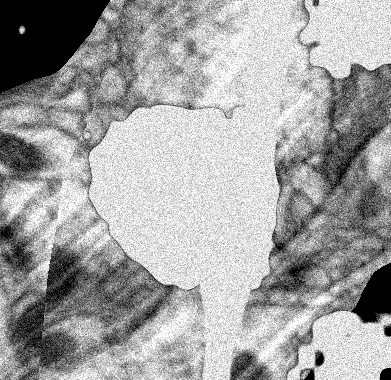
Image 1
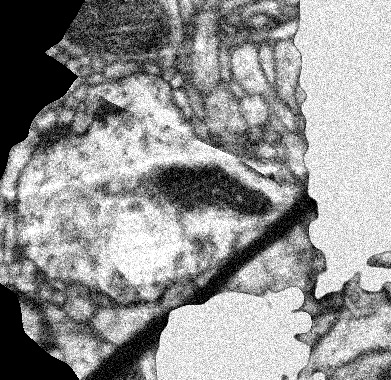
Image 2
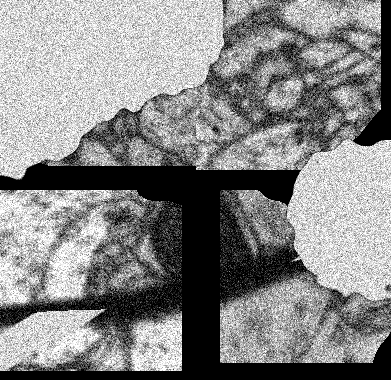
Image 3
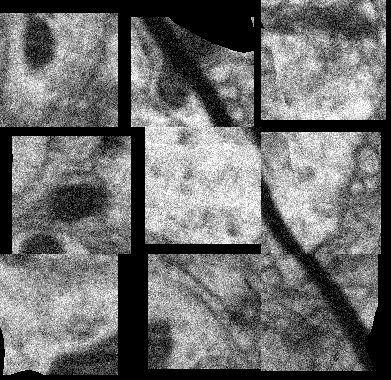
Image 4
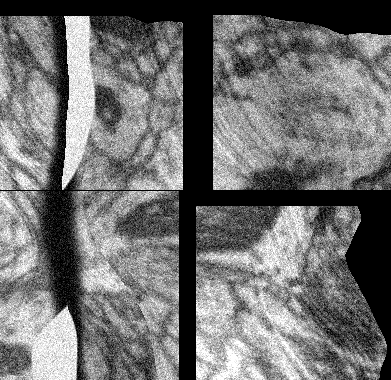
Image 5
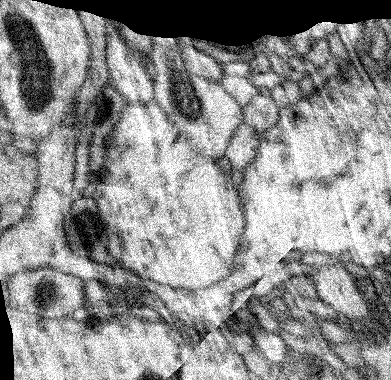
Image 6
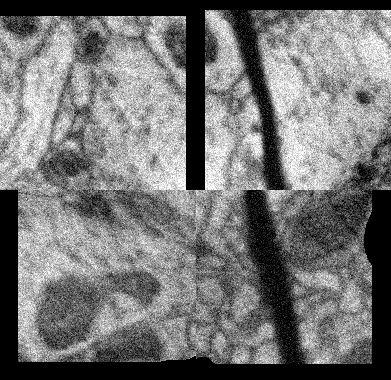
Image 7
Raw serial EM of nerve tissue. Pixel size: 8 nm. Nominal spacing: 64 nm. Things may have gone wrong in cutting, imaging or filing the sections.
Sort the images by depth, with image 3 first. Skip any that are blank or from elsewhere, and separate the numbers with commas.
3, 4, 1, 6, 7, 2, 5

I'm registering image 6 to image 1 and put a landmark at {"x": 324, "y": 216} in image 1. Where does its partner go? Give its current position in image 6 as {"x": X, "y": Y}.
{"x": 324, "y": 306}

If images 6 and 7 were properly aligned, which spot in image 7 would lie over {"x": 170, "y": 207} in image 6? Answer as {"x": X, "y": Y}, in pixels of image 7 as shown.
{"x": 158, "y": 137}

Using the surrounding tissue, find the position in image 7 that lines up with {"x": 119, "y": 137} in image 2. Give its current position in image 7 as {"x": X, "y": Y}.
{"x": 337, "y": 163}

